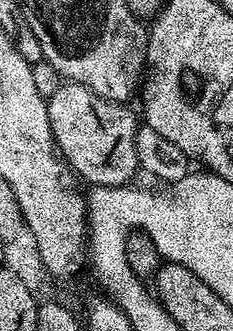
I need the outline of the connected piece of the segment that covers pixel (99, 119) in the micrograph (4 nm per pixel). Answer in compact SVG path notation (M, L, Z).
M68 82L61 83L59 90L47 98L47 114L57 151L84 183L86 180L87 185L119 187L128 185L132 181L129 179L138 175L135 138L139 116L129 107L128 103L105 100L81 84Z

